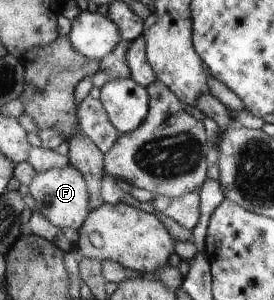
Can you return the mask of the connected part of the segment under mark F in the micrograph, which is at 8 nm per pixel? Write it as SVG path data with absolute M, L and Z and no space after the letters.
M75 166L63 168L51 168L50 170L38 173L35 179L28 185L31 197L35 199L35 209L45 216L49 223L58 228L79 229L89 215L89 185L84 174Z

